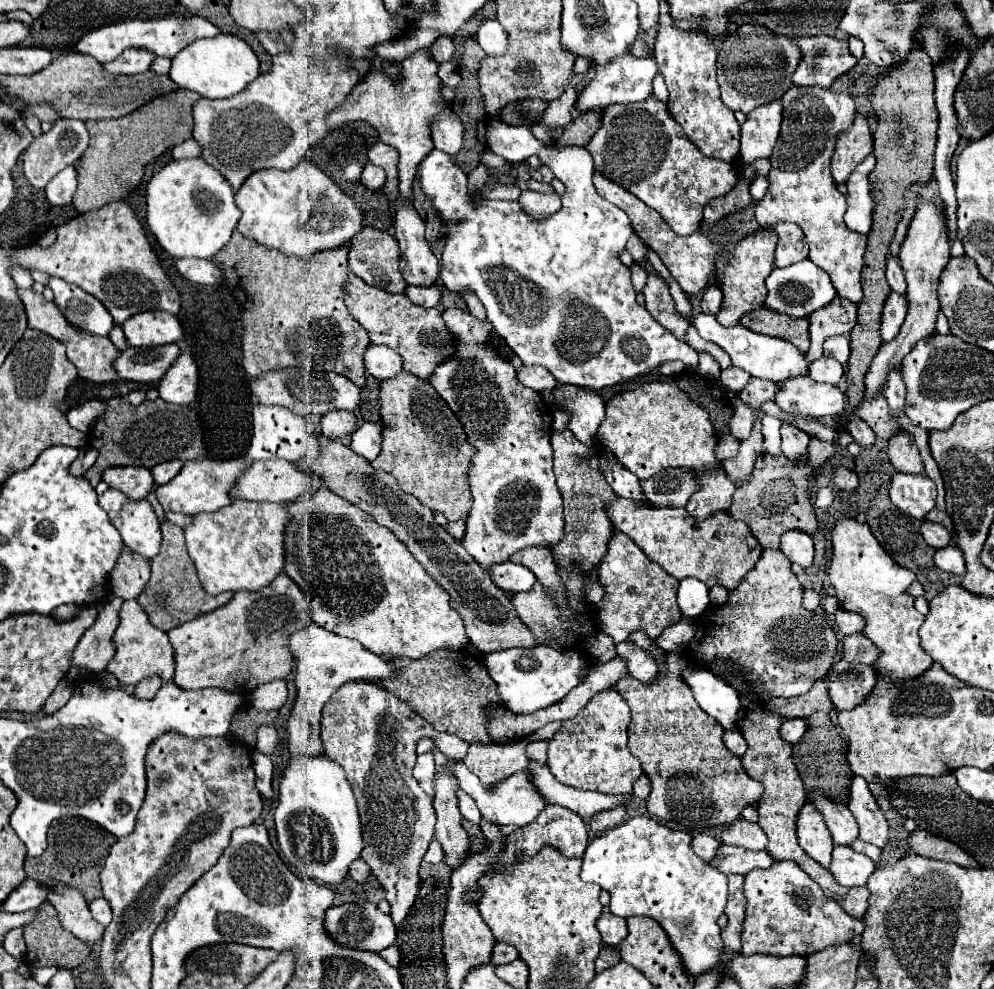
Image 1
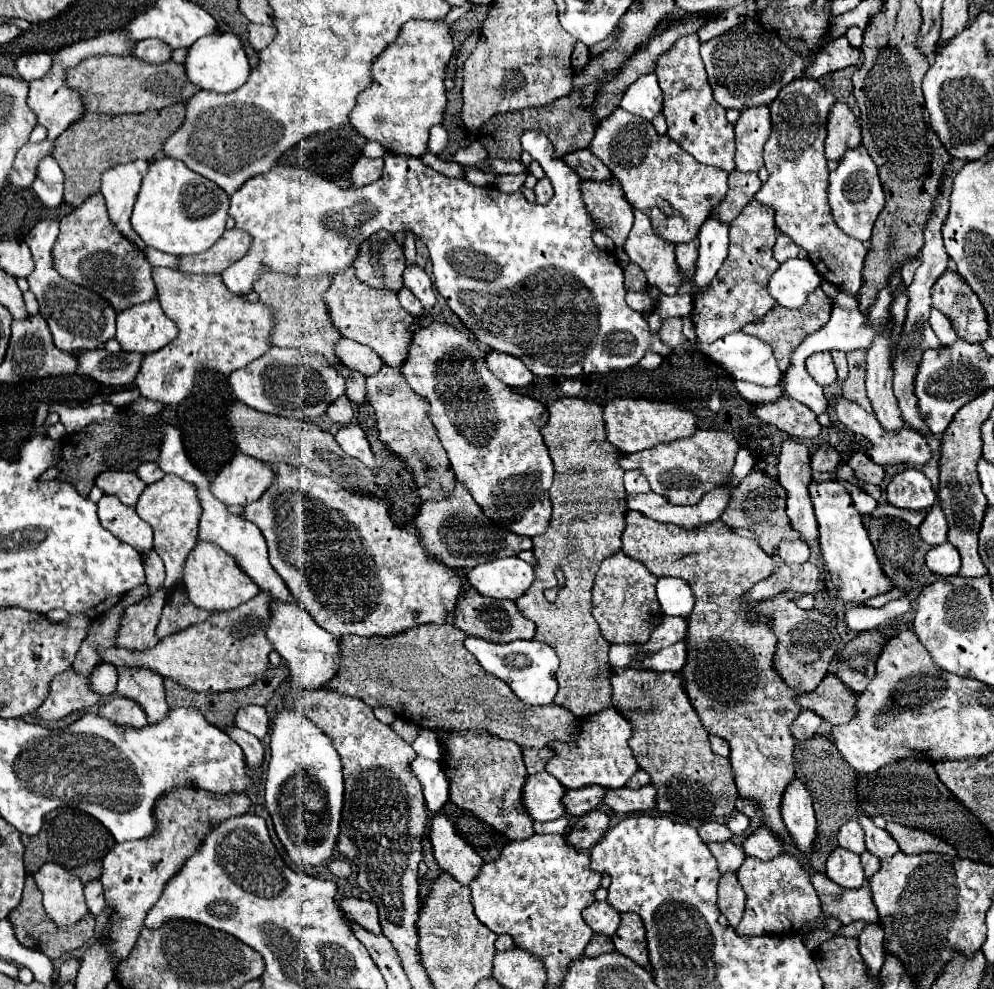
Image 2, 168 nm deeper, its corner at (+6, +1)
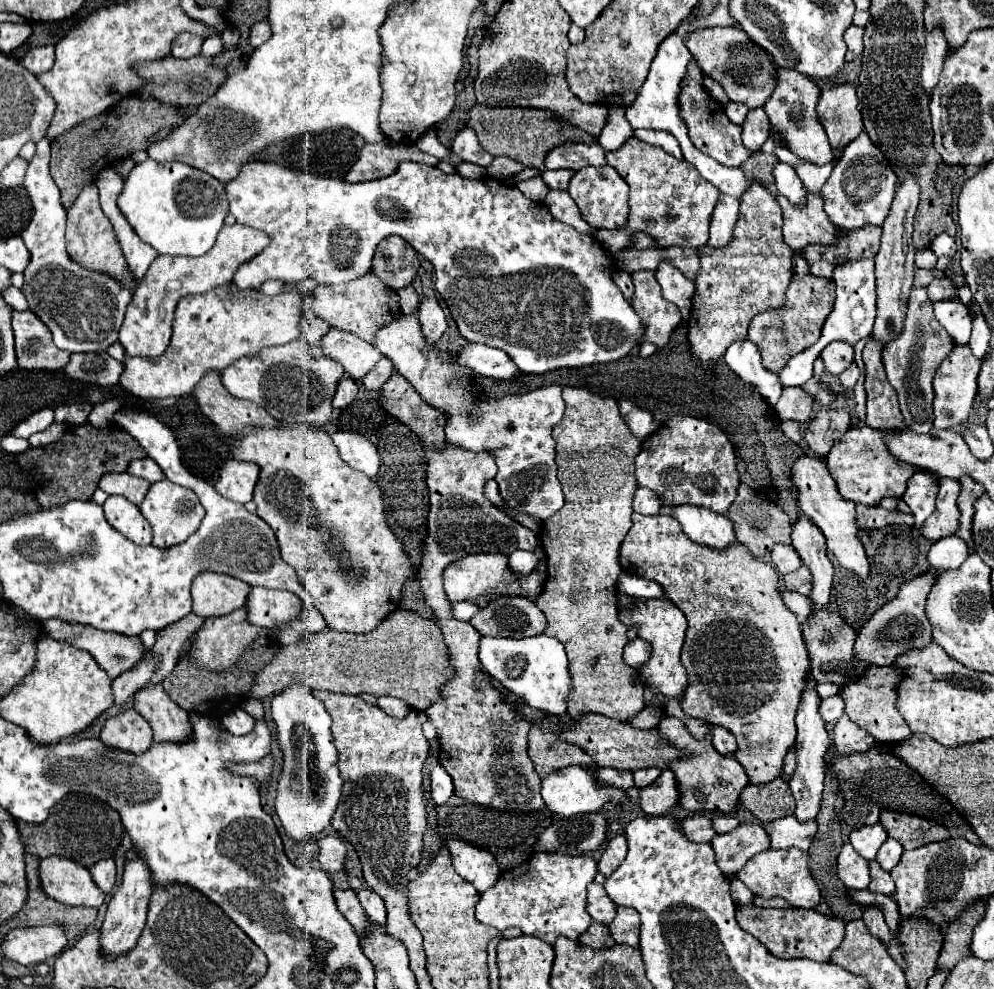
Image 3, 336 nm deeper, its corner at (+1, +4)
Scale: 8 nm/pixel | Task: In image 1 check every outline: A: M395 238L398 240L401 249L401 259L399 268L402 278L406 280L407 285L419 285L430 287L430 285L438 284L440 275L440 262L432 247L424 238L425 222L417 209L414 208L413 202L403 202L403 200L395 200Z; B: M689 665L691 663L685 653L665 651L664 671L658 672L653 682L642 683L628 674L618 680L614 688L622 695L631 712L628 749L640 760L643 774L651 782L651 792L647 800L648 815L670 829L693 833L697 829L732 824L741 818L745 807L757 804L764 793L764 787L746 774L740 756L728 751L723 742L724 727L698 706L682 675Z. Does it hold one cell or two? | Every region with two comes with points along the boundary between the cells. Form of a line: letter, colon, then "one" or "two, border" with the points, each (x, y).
A: one
B: one

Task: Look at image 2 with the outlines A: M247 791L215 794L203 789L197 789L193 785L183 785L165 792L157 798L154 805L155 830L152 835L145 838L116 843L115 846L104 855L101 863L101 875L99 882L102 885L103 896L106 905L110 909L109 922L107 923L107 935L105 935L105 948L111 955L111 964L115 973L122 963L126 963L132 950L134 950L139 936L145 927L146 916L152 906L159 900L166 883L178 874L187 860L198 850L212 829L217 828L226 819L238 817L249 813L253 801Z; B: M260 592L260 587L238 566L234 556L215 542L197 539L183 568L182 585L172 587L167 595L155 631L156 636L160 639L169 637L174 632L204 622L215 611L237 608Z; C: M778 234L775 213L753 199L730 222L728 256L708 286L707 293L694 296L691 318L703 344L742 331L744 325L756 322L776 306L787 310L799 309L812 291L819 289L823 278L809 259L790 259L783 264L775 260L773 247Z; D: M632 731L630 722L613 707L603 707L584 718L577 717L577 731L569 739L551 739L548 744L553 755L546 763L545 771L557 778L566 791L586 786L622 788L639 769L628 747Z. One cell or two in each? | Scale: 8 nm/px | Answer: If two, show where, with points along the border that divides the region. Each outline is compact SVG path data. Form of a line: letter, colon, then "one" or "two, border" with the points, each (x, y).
A: one
B: two, border (181, 585), (185, 588), (188, 599), (194, 605), (213, 612)
C: two, border (780, 264), (771, 274), (766, 284), (767, 291), (777, 305)
D: one

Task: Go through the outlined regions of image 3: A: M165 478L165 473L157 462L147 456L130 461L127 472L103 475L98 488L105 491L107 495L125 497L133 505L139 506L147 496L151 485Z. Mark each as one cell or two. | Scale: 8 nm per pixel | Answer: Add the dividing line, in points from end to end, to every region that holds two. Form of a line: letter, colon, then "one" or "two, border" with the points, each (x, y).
A: two, border (125, 472), (138, 476), (151, 484)

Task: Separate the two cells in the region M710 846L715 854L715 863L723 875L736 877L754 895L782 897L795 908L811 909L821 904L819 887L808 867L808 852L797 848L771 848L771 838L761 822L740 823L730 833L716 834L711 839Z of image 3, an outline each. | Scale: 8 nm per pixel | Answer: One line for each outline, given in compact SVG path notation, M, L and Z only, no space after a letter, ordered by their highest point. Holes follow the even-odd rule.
M761 822L740 823L730 833L716 834L710 846L723 875L732 878L753 855L771 848L771 838Z
M769 848L753 855L734 876L742 881L754 895L782 897L795 908L811 909L821 904L822 898L808 867L808 852L801 849L776 850Z

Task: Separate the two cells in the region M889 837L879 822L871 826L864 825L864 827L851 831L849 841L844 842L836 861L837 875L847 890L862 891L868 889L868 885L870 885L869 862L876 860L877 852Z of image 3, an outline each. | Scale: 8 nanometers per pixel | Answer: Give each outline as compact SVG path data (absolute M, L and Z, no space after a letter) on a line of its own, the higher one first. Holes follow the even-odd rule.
M878 822L851 831L849 841L863 859L873 862L876 860L877 852L889 837L887 831Z
M850 841L841 847L836 872L847 890L862 891L870 885L869 862L855 851Z

